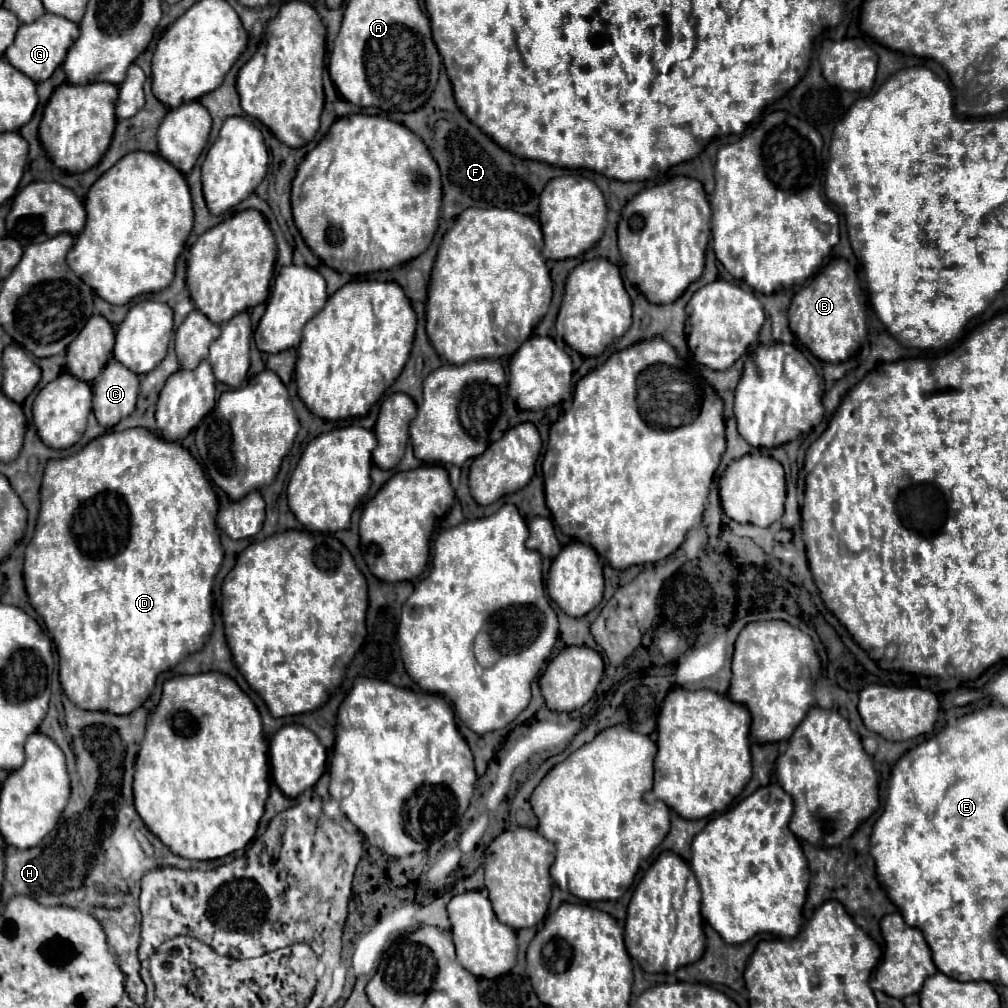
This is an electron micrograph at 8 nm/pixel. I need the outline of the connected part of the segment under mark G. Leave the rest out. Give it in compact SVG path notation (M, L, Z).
M44 14L38 20L30 24L22 24L18 28L14 44L4 52L4 60L10 62L22 74L30 76L34 82L42 82L42 80L48 80L52 72L62 64L68 48L74 44L76 38L78 38L78 24L66 20L64 16Z

